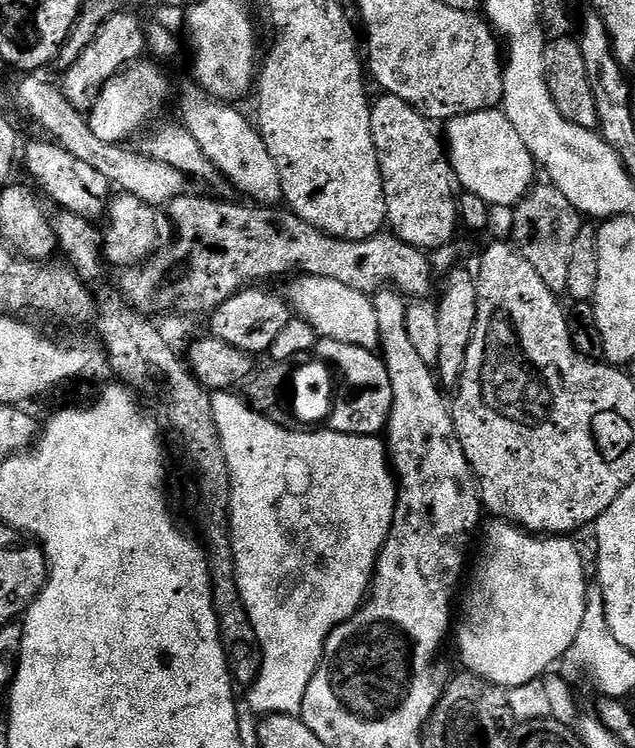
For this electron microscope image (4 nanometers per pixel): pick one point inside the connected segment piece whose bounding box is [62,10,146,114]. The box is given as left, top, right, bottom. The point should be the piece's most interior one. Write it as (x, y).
(121, 40)

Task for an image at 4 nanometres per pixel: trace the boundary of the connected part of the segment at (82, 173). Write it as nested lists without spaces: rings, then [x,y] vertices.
[[[48,138],[43,139],[38,144],[30,145],[28,149],[25,147],[22,152],[22,168],[24,164],[25,170],[32,175],[31,183],[41,193],[44,191],[53,200],[51,203],[55,207],[64,208],[75,216],[93,222],[99,221],[99,216],[101,219],[107,213],[110,199],[110,185],[106,174],[98,174],[94,166],[74,158],[74,154],[67,152],[60,144]]]

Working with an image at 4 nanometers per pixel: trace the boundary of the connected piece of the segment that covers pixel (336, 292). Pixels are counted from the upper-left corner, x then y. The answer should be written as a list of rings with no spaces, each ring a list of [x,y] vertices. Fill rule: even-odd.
[[[297,275],[296,280],[286,291],[286,299],[295,315],[310,325],[315,330],[317,337],[326,340],[348,342],[350,346],[362,346],[371,350],[379,349],[378,314],[374,310],[371,299],[358,290],[350,290],[342,282],[333,282],[331,278],[318,278],[317,276]]]

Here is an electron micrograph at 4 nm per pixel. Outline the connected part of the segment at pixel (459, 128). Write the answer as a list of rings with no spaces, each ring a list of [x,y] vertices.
[[[489,110],[459,116],[447,121],[446,128],[446,155],[452,162],[455,179],[463,191],[478,194],[478,198],[497,209],[511,209],[523,200],[534,184],[534,161],[522,138],[518,138],[518,130],[510,126],[503,111]]]

